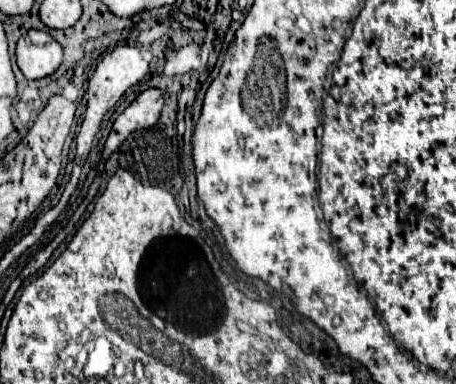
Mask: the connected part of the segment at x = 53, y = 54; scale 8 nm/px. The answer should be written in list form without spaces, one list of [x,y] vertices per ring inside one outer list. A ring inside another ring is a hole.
[[[29,30],[17,42],[17,64],[27,80],[39,80],[57,72],[63,62],[61,44],[43,30]]]

